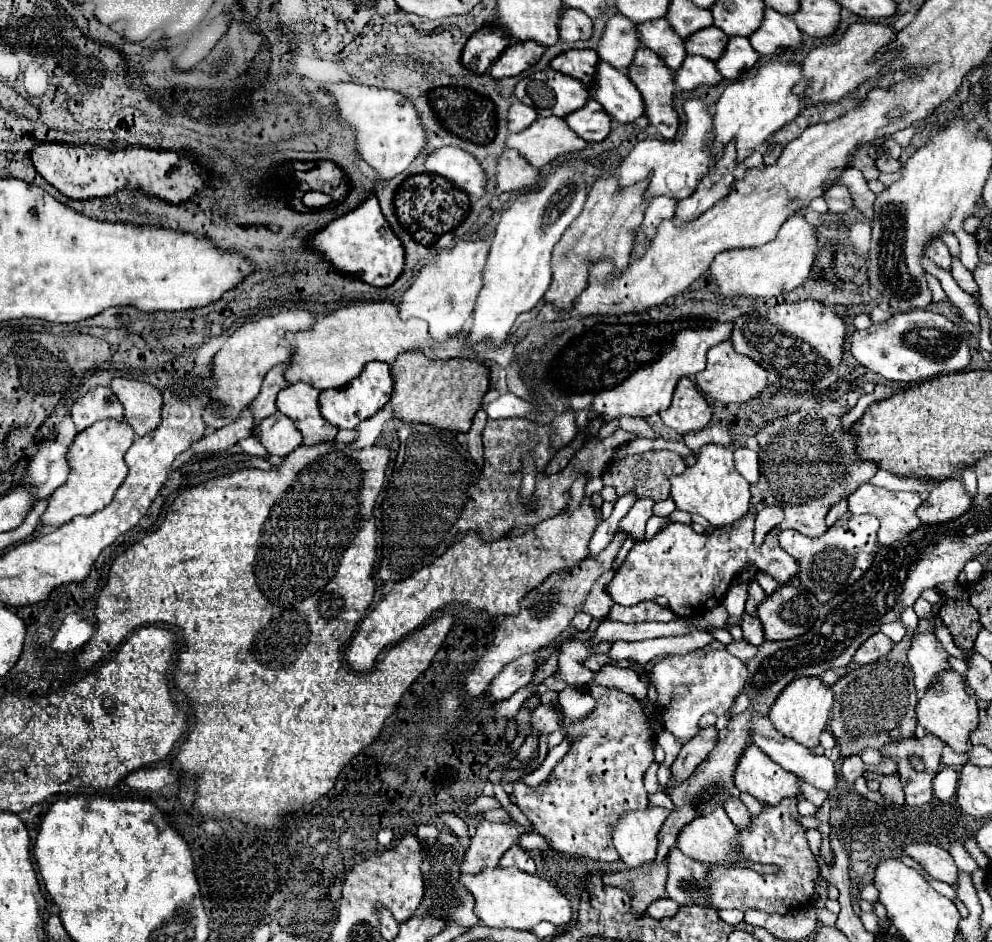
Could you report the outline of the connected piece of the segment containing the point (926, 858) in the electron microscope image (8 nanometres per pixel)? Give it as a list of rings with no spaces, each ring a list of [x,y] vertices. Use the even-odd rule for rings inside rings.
[[[914,843],[906,847],[906,855],[910,855],[916,863],[920,863],[934,879],[956,887],[958,883],[958,869],[952,855],[936,845],[928,843]]]

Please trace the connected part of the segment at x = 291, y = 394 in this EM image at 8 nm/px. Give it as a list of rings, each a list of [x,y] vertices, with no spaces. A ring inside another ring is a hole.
[[[294,383],[278,393],[278,409],[288,415],[304,435],[304,445],[316,445],[322,441],[332,441],[338,427],[330,427],[322,419],[318,407],[320,391],[308,383]]]

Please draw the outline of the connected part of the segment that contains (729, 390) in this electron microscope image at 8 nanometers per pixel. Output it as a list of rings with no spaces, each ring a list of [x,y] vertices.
[[[724,341],[708,351],[708,367],[696,375],[696,383],[700,391],[710,399],[720,403],[746,403],[762,395],[768,385],[768,373],[750,357],[736,353],[730,341]]]

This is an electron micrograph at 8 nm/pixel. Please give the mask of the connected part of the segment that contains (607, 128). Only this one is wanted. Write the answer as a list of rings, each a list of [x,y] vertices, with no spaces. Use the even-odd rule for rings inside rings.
[[[590,99],[582,109],[574,111],[564,119],[570,125],[570,129],[576,131],[588,143],[604,141],[612,131],[610,115],[606,115],[606,111],[602,111],[600,103],[594,103],[594,99]]]

